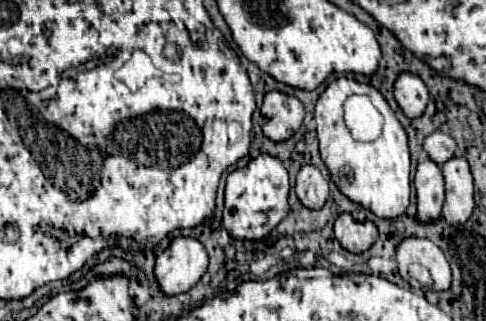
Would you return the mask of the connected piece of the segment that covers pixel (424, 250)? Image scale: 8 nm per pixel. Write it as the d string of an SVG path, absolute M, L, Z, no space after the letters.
M407 237L399 247L397 247L397 265L399 273L403 279L407 279L409 265L419 263L429 269L431 279L433 279L433 289L435 291L445 291L451 287L451 269L449 261L445 259L443 251L429 239L419 239L419 237Z

